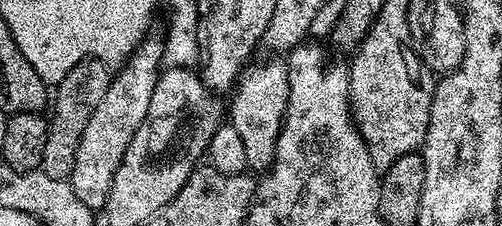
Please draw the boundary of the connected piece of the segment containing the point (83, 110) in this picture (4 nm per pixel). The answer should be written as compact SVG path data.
M84 59L75 65L56 84L55 94L51 99L53 115L49 119L49 136L47 145L43 148L43 161L40 170L47 173L47 177L68 179L71 169L75 169L75 153L79 153L79 137L83 137L83 129L87 129L87 121L91 121L91 113L109 88L111 78L110 64L101 59Z

